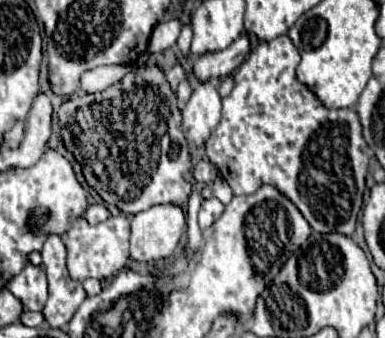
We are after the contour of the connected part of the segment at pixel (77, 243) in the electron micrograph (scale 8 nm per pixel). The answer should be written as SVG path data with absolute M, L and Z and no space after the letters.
M122 213L98 225L90 225L86 217L78 217L74 225L66 233L62 233L62 243L66 245L68 251L66 267L70 277L74 281L84 281L88 277L96 277L102 281L116 275L120 269L126 267L126 259L130 259L128 237L130 237L130 223Z

